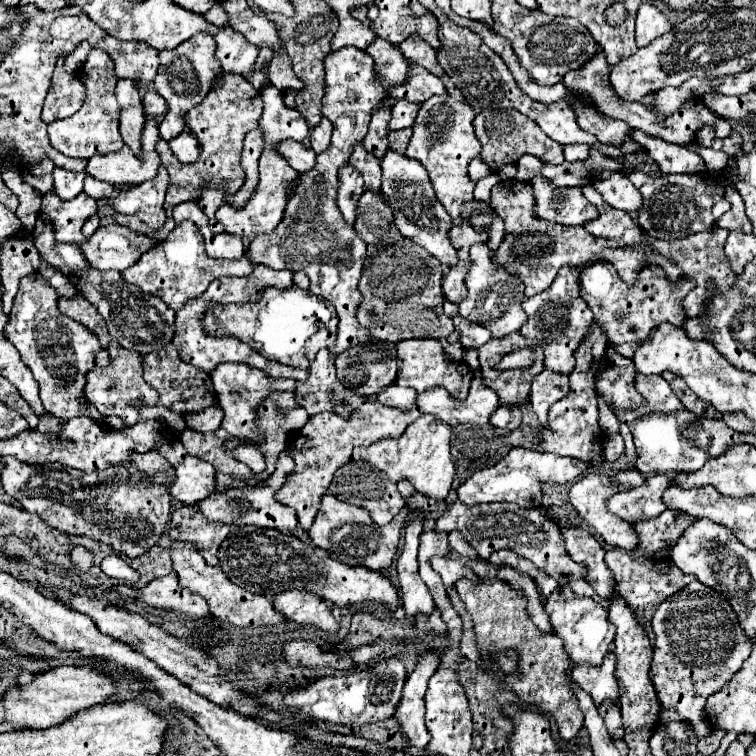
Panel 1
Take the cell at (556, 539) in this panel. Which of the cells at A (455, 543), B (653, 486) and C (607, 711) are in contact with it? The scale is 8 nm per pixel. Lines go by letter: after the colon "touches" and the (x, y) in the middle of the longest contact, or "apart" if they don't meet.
A: touches (465, 541)
B: apart
C: apart

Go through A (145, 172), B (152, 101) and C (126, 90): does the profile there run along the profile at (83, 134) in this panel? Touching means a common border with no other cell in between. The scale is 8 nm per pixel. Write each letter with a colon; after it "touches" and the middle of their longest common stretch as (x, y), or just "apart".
A: touches (106, 153)
B: apart
C: touches (119, 113)

